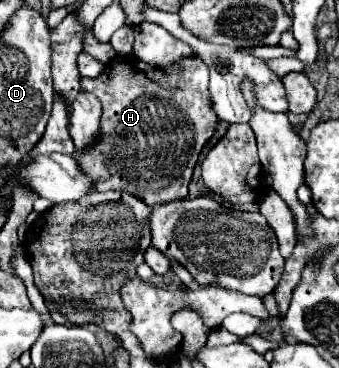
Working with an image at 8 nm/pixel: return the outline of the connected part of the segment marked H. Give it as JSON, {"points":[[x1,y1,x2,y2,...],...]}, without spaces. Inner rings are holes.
{"points":[[116,57,96,79,80,77,80,85,86,93,92,93,102,103,100,117,100,135,86,149,76,149,74,159,80,169,94,179,96,191,124,191,136,195,146,205,154,207,160,203,182,201,188,197,188,183,192,179,194,165,206,141,212,137,218,117,212,113,212,103,208,101,208,65,194,57,180,61,184,67,182,75,170,75,162,69,144,65,142,61]]}

